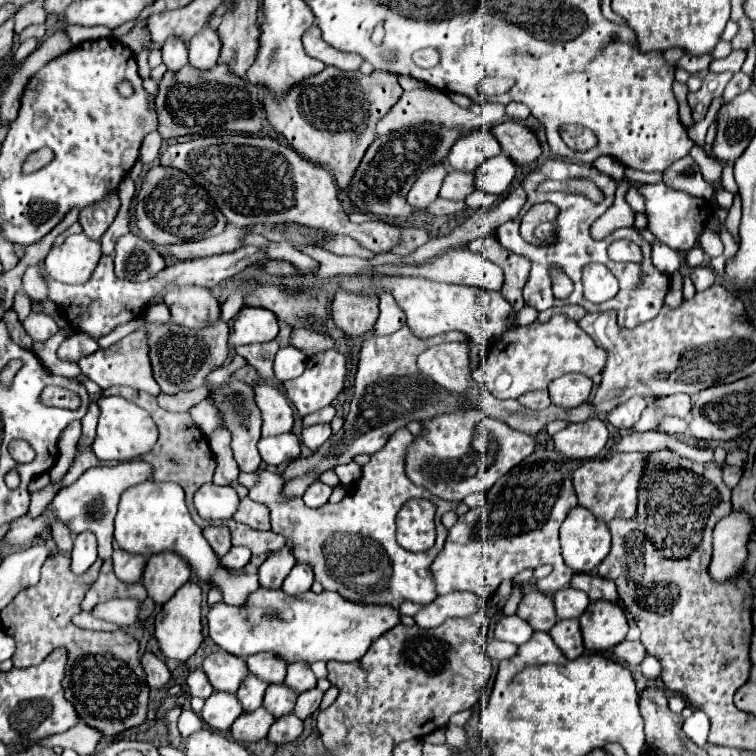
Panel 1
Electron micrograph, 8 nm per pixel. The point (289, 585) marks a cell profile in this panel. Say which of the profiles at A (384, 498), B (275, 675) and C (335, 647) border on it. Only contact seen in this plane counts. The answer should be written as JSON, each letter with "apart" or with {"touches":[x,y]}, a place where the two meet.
{"A":{"touches":[308,565]},"B":"apart","C":{"touches":[293,595]}}

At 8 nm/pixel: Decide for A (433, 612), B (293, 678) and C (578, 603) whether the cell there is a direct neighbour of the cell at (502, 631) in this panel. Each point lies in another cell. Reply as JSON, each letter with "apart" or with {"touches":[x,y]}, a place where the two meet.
{"A":"apart","B":"apart","C":"apart"}

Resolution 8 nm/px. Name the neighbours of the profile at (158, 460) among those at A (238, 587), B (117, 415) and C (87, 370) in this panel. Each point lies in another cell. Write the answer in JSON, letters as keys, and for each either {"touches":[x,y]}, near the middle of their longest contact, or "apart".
{"A":{"touches":[185,499]},"B":{"touches":[147,412]},"C":{"touches":[131,388]}}

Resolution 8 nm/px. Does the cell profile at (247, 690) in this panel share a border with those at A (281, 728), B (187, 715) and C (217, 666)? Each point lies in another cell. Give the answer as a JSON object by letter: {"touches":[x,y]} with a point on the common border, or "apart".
{"A":"apart","B":"apart","C":{"touches":[240,682]}}

